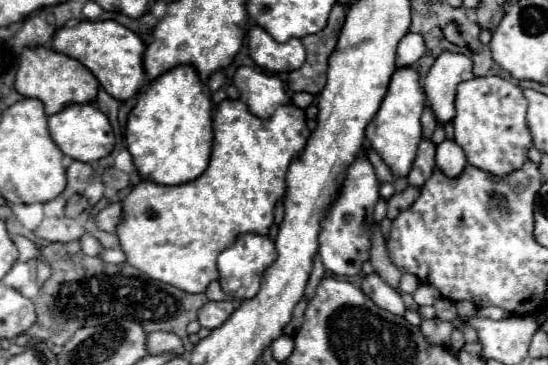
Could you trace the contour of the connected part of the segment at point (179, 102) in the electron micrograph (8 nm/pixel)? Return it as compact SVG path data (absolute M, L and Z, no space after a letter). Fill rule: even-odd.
M177 65L163 75L155 77L145 93L141 93L137 105L129 113L125 127L125 141L129 153L133 155L135 167L143 179L161 183L161 185L181 185L197 179L209 165L211 143L213 143L213 127L211 127L211 99L203 89L205 81L199 77L193 65Z

